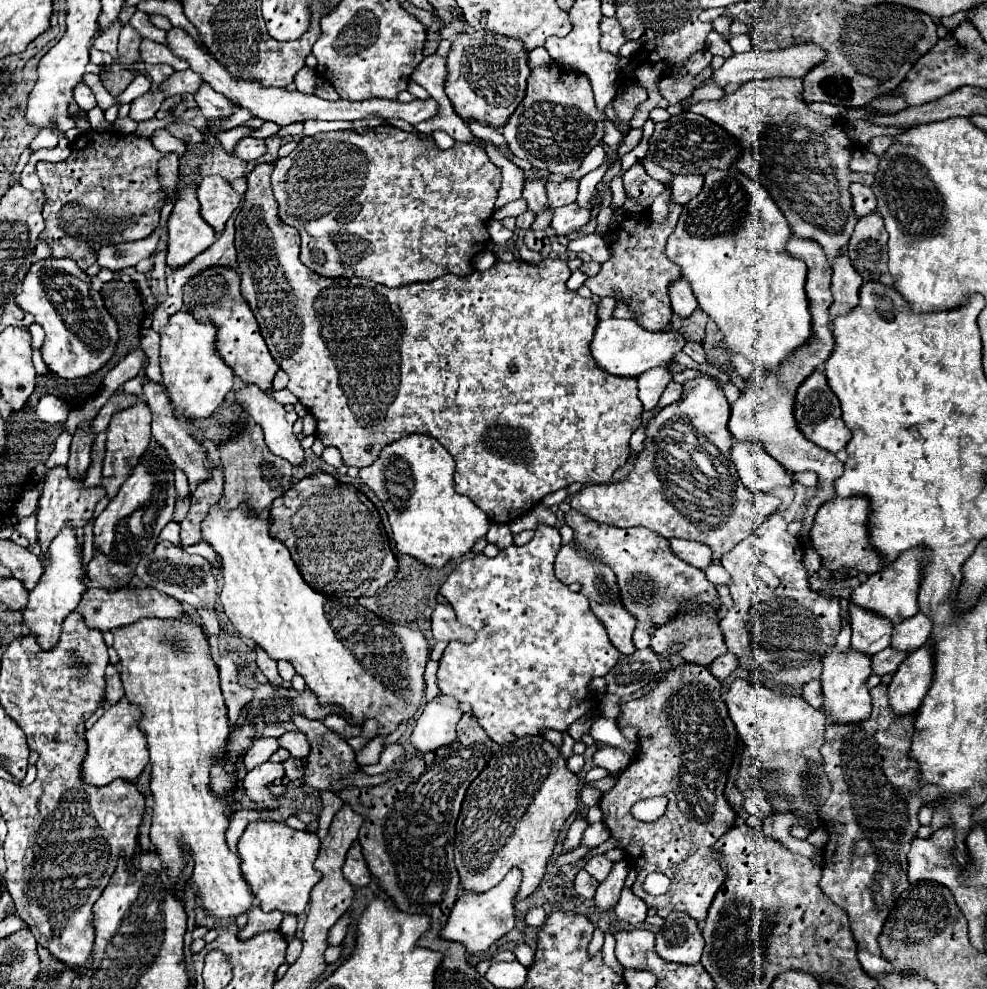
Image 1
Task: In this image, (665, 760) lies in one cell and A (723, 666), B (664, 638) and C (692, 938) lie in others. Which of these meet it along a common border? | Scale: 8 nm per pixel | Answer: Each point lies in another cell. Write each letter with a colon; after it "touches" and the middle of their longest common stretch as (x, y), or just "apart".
A: touches (713, 674)
B: touches (691, 662)
C: touches (686, 912)

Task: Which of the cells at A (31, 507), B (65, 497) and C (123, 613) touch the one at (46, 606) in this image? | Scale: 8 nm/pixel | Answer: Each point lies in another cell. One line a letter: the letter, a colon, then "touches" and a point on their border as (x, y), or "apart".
A: apart
B: touches (58, 533)
C: touches (81, 598)

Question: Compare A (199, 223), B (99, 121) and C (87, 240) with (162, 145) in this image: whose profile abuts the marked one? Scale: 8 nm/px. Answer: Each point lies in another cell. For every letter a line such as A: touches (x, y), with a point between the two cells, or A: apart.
A: touches (184, 152)
B: apart
C: touches (154, 146)

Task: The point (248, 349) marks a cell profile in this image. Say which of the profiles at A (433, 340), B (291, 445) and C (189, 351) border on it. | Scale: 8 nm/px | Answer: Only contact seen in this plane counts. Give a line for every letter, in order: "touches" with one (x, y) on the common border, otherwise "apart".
A: touches (255, 319)
B: touches (257, 386)
C: touches (213, 339)

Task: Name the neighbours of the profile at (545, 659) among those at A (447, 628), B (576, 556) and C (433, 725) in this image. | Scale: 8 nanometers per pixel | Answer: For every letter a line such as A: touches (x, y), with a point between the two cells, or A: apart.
A: touches (461, 624)
B: touches (601, 622)
C: touches (450, 698)

